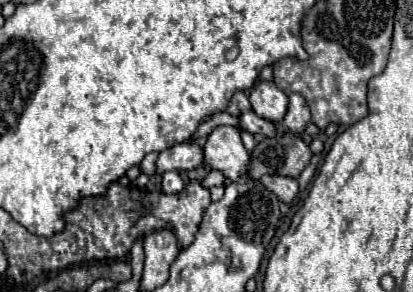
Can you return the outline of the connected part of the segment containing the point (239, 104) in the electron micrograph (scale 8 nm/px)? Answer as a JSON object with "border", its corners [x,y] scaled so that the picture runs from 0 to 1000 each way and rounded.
{"border":[[[569,315],[564,336],[559,336],[559,349],[554,349],[554,363],[550,363],[550,384],[559,397],[584,397],[598,377],[608,377],[608,356],[603,356],[598,322],[593,315]]]}

